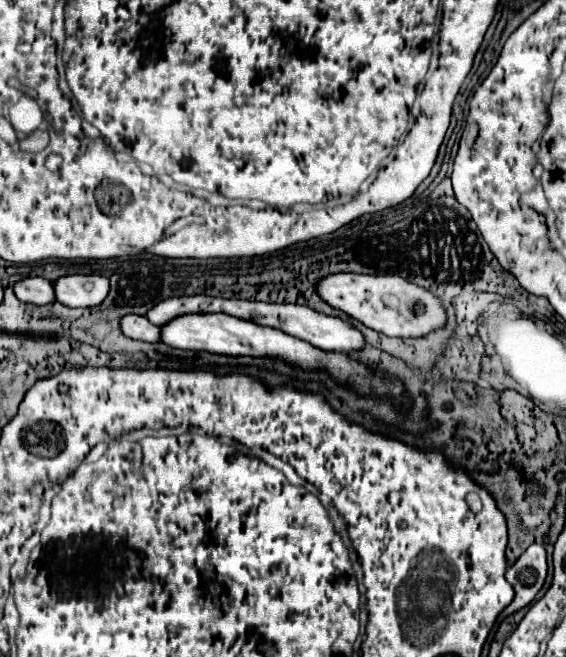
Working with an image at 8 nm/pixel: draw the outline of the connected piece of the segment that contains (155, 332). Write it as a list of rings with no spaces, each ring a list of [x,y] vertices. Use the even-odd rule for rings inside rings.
[[[125,316],[123,318],[123,334],[127,338],[133,338],[133,340],[141,340],[141,342],[161,342],[161,334],[159,334],[159,326],[151,324],[147,318],[143,316]]]

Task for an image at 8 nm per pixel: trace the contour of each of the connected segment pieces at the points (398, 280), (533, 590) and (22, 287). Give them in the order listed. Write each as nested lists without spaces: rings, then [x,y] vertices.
[[[331,274],[317,284],[319,296],[349,318],[363,322],[367,328],[395,338],[423,338],[447,324],[443,302],[429,290],[407,282],[401,276],[367,276],[367,274]]]
[[[531,544],[521,558],[507,570],[507,582],[515,588],[513,602],[501,612],[501,620],[529,606],[547,578],[547,552],[541,544]]]
[[[25,278],[15,284],[15,296],[27,304],[45,306],[55,302],[55,290],[53,284],[45,278]]]

